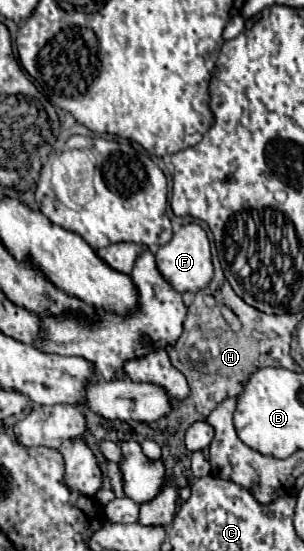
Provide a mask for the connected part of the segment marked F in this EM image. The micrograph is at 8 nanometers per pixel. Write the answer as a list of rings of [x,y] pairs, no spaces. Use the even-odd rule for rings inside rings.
[[[185,223],[177,233],[173,233],[171,241],[161,245],[155,253],[157,257],[157,269],[161,275],[179,291],[199,291],[203,289],[211,277],[213,277],[213,265],[211,265],[211,245],[207,239],[207,233],[197,223]]]

